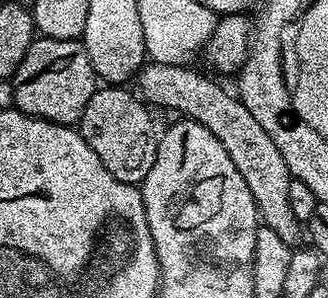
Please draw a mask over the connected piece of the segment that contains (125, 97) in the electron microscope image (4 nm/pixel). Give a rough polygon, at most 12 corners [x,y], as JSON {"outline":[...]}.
{"outline":[[95,87],[76,127],[112,178],[138,186],[156,162],[151,109]]}

